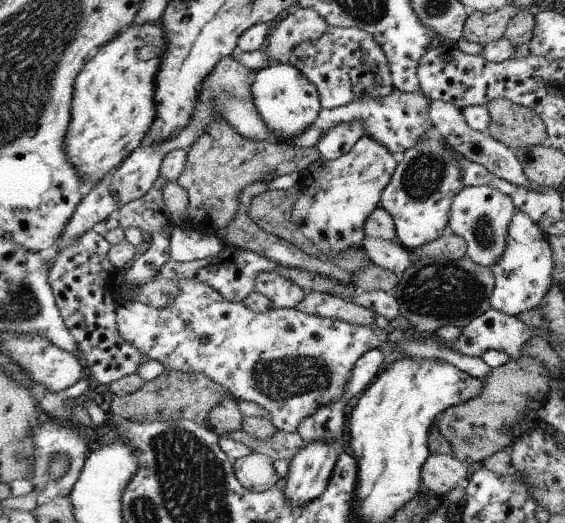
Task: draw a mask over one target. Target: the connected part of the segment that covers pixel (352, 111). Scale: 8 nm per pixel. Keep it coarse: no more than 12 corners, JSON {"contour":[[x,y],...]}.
{"contour":[[397,91],[322,109],[292,138],[315,147],[340,123],[400,156],[431,129],[430,101]]}

